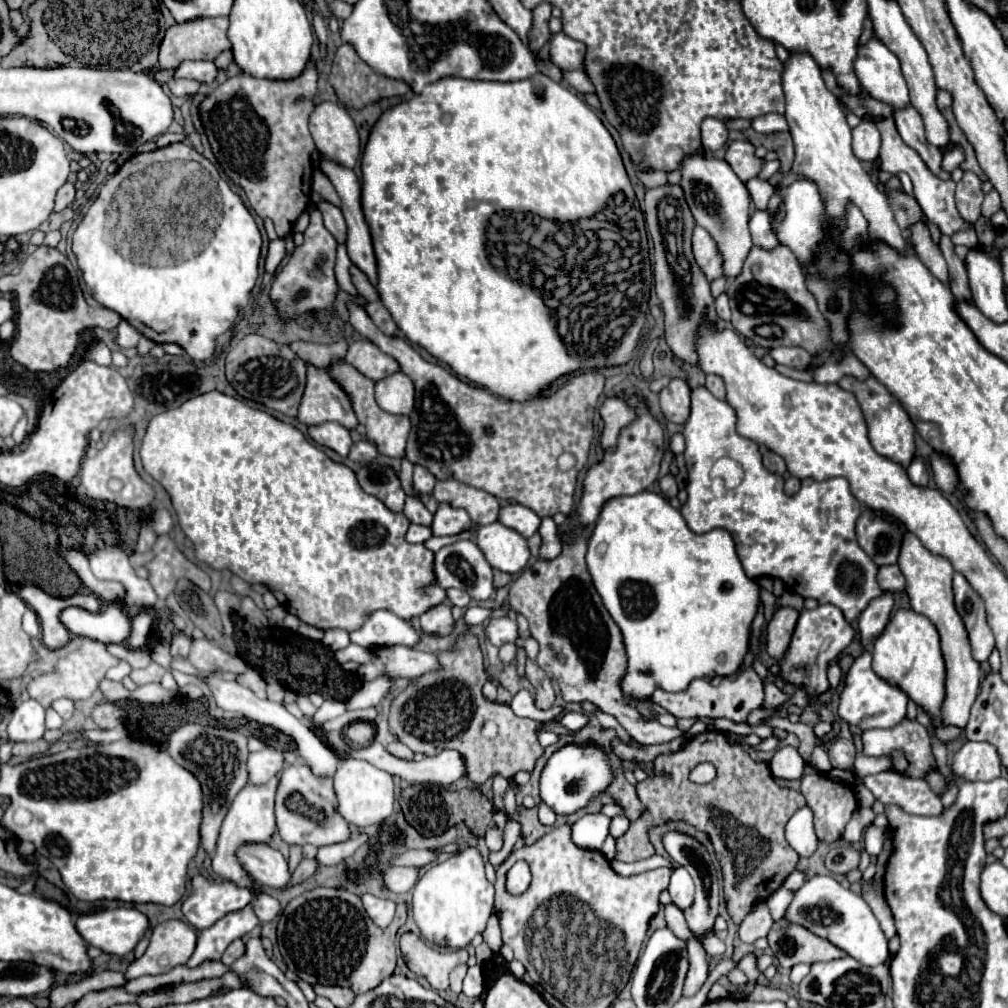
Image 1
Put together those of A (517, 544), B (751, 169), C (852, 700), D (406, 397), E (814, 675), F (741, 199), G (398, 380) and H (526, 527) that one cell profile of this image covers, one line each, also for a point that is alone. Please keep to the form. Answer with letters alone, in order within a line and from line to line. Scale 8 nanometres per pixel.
A
B
C
D G
E
F
H

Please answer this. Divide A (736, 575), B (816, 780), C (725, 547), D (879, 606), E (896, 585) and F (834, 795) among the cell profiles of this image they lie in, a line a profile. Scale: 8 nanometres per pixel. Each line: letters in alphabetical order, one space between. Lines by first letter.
A C
B F
D
E

